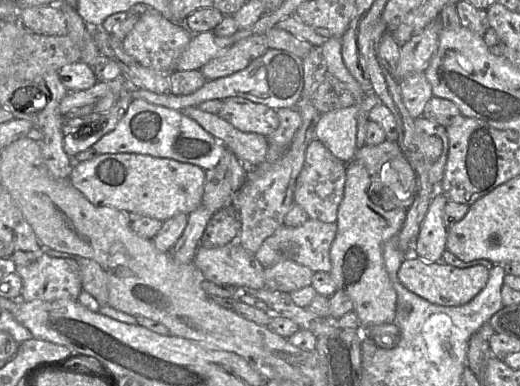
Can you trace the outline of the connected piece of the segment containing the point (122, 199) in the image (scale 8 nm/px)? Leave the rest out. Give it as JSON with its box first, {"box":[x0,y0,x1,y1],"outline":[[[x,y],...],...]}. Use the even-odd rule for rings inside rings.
{"box":[68,153,206,222],"outline":[[[135,153],[101,154],[76,162],[68,178],[92,204],[109,206],[122,212],[136,213],[162,222],[183,213],[190,214],[202,205],[206,171],[190,163]]]}

